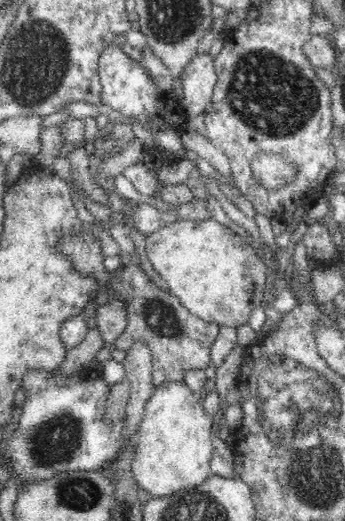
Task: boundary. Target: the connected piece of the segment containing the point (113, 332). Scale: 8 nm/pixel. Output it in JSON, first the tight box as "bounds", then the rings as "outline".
{"bounds":[95,299,127,343],"outline":[[[112,299],[106,304],[98,305],[95,312],[95,323],[102,333],[104,343],[114,343],[127,325],[126,303],[119,299]]]}

